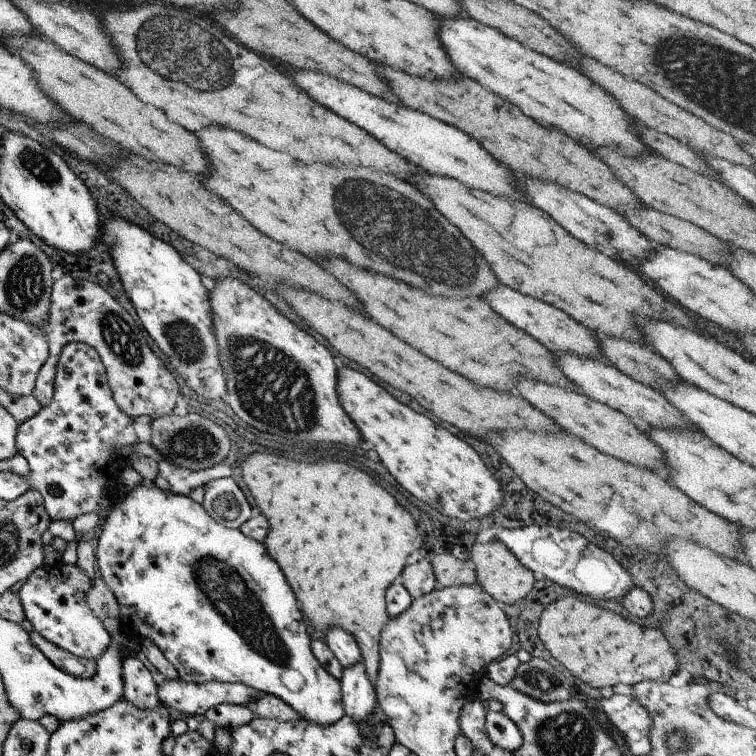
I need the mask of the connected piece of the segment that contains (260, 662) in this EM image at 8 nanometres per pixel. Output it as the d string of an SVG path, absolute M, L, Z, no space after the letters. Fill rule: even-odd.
M142 482L139 486L130 488L123 496L123 500L117 503L111 503L107 509L109 514L105 522L100 521L102 528L97 536L97 546L95 546L95 560L99 568L99 574L105 585L112 590L119 608L119 618L121 625L128 626L135 634L138 640L148 640L159 648L163 657L177 670L178 679L187 683L201 683L208 681L218 681L223 683L241 683L249 686L251 689L271 694L285 702L299 718L306 723L316 726L330 726L338 722L344 715L344 709L341 701L340 681L335 680L331 674L319 665L310 650L310 638L307 635L307 628L303 623L302 614L291 588L287 586L281 570L277 564L267 556L265 546L255 542L251 538L244 536L238 529L231 529L225 525L219 525L219 522L212 520L205 510L193 502L189 496L169 494L151 484Z

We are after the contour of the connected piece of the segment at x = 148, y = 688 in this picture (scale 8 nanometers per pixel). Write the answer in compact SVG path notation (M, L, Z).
M125 654L121 665L124 685L122 699L137 710L157 710L160 704L156 694L157 685L147 668L133 654Z

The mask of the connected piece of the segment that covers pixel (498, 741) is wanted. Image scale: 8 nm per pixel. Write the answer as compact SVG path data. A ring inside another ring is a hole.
M488 711L484 717L484 732L487 740L508 752L513 752L521 744L521 734L513 722L502 712Z

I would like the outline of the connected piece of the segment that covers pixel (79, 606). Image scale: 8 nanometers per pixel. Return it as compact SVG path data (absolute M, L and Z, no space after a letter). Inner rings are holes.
M58 561L51 566L44 564L35 568L25 582L15 589L24 618L31 623L35 633L53 646L73 654L75 658L94 660L107 648L111 636L85 603L89 586L89 580L76 565Z

